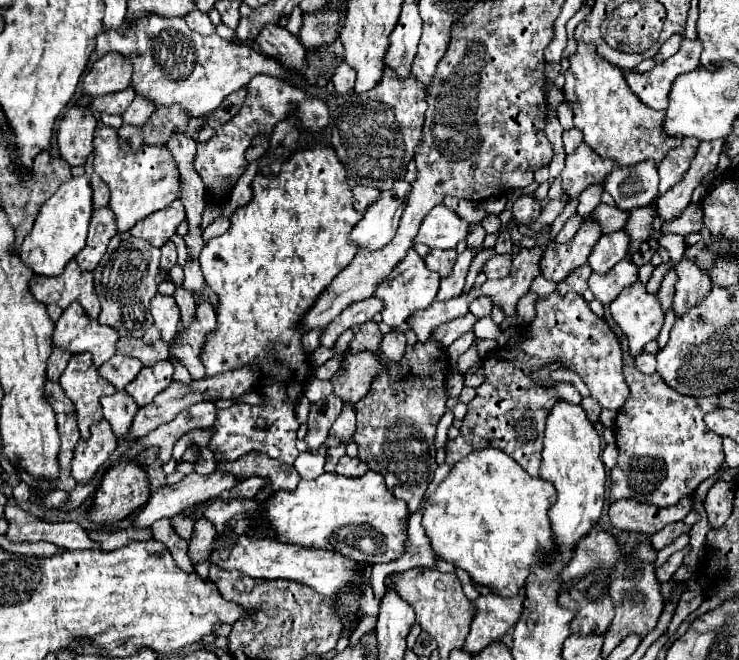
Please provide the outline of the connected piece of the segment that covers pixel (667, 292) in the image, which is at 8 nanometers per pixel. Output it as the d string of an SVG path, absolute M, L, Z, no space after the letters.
M670 271L670 273L666 275L666 279L664 279L662 287L660 287L660 293L658 293L658 297L660 297L660 301L662 301L662 307L664 307L664 309L668 309L668 307L672 305L674 285L676 285L676 273L674 273L674 271Z

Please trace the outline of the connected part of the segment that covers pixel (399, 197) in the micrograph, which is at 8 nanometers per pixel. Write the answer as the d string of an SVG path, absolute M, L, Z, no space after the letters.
M398 179L392 189L382 191L380 197L368 205L364 219L354 227L350 239L356 241L358 247L382 249L382 245L386 245L398 229L408 193L410 183L404 179Z

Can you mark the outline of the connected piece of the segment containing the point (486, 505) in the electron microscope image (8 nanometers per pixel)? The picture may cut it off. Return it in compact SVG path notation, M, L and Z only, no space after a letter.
M488 447L470 453L450 469L450 473L424 503L422 527L430 539L434 553L440 559L448 563L452 561L456 567L468 571L470 577L480 585L488 585L502 595L516 595L516 591L526 583L530 565L534 561L540 561L542 555L554 553L548 519L548 509L554 501L554 485L542 481L540 477L530 477L510 455L502 453L500 449Z

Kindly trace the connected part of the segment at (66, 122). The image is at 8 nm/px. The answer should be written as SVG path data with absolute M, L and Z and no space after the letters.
M72 105L60 125L58 125L58 149L62 159L66 159L72 167L84 165L92 151L92 133L96 127L96 117L88 107Z

